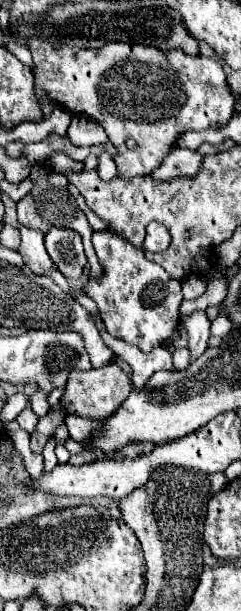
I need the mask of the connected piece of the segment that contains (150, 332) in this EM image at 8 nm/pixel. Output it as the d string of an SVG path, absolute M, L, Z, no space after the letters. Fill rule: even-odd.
M111 229L93 231L93 247L103 267L103 275L99 279L89 277L85 295L95 301L107 331L141 351L163 345L179 327L179 305L183 301L181 283L167 275L163 267L147 261L141 249L135 249Z

